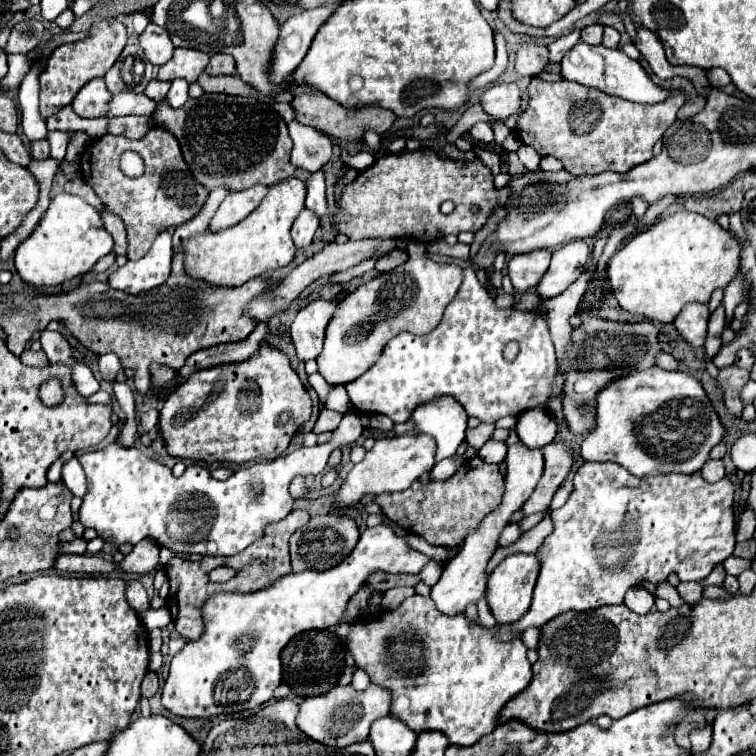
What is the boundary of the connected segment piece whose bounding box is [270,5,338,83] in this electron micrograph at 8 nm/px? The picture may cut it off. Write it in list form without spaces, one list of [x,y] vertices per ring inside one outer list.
[[[338,5],[306,9],[290,17],[280,27],[280,37],[274,49],[274,61],[272,61],[272,73],[270,73],[274,83],[280,83],[288,73],[292,73],[300,65],[320,25],[328,21],[328,17],[336,11],[336,7]]]

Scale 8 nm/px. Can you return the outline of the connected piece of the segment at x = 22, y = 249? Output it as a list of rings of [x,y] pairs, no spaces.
[[[60,193],[50,201],[50,207],[34,233],[18,245],[14,265],[28,285],[54,287],[86,275],[104,255],[112,251],[112,245],[114,241],[104,229],[98,211],[78,195]]]

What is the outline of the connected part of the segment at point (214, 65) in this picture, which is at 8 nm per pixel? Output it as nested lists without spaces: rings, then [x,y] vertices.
[[[216,53],[210,59],[210,63],[206,67],[206,73],[208,75],[232,75],[232,73],[236,73],[234,71],[234,57],[224,55],[224,53]]]

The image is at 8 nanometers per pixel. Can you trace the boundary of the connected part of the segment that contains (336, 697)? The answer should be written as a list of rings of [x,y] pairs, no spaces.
[[[336,685],[324,695],[306,697],[300,703],[300,713],[296,717],[298,729],[312,741],[318,741],[328,747],[348,747],[352,743],[362,743],[368,739],[368,731],[372,721],[390,713],[390,693],[384,687],[370,685],[368,691],[356,691],[352,685]]]

